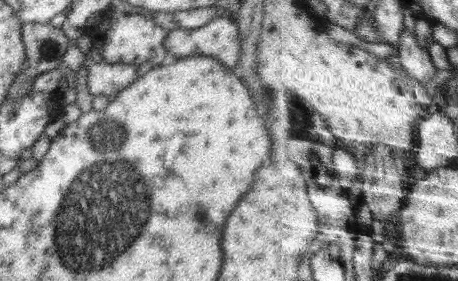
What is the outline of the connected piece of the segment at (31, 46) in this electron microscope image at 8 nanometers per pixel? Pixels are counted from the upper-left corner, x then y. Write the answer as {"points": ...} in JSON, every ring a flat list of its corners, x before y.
{"points":[[27,23,22,25,22,40,25,46,25,65,35,67,37,73,47,73,52,69,57,69,62,62,63,54,67,51,69,39,65,32,57,27,52,27,50,23,37,24]]}

